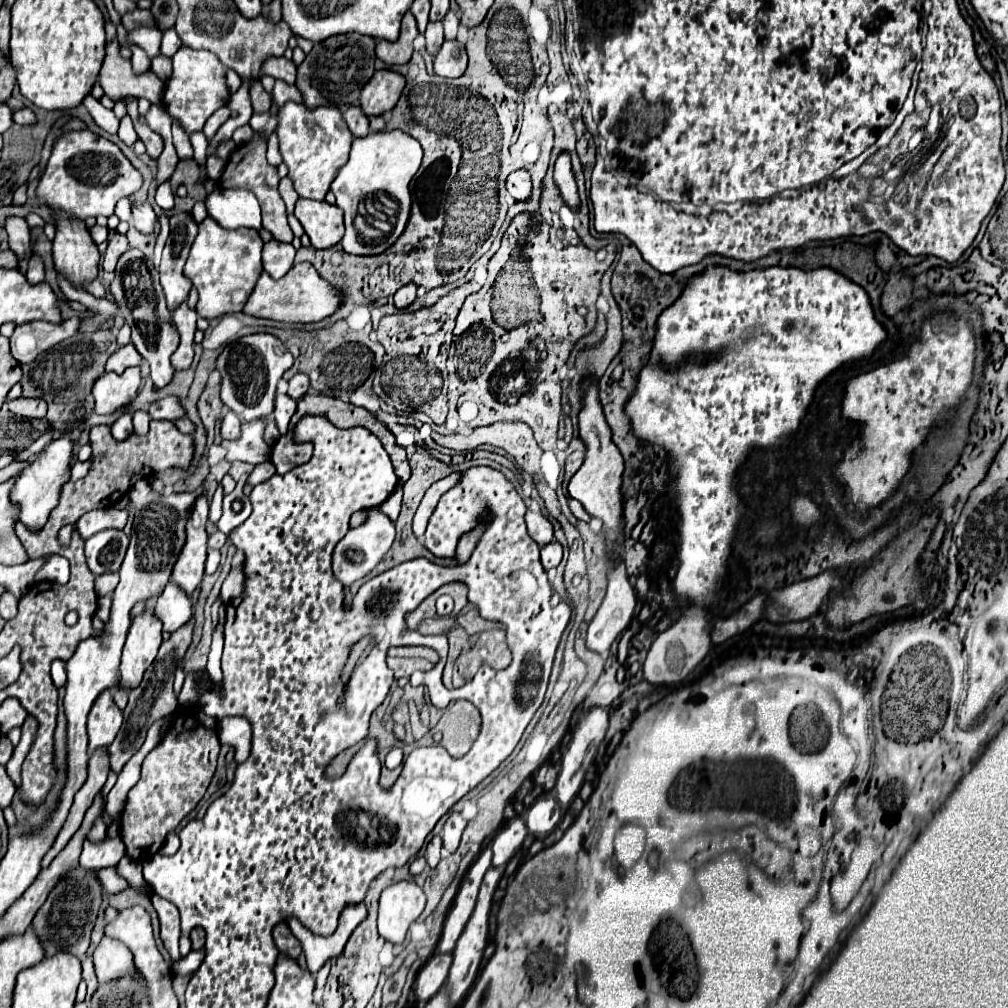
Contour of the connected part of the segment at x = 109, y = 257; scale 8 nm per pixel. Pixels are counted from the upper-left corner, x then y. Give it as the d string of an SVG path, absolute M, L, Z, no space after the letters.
M110 230L110 236L108 236L108 248L106 248L106 254L104 254L104 260L102 260L102 268L106 272L114 272L116 268L116 262L118 258L128 250L128 240L124 234L116 234L114 230Z

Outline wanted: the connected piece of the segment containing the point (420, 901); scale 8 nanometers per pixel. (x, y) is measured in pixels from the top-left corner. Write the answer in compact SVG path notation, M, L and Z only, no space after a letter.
M396 882L384 888L378 902L378 932L392 944L402 944L408 926L426 906L424 890L414 882Z

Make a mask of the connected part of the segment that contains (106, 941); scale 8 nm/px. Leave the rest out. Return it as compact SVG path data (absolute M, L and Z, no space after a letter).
M104 936L94 950L94 968L100 984L116 980L132 970L132 954L120 940Z

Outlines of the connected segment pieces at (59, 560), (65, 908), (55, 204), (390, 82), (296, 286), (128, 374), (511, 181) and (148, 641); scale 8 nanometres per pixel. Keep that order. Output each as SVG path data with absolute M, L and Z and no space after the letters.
M50 556L48 564L44 568L40 568L40 572L35 575L35 581L50 581L58 584L66 584L69 580L70 564L66 558L62 556Z
M76 866L56 882L56 886L50 890L46 902L42 904L42 908L38 910L32 922L32 928L38 934L46 950L46 956L54 956L60 950L68 950L78 958L86 954L90 946L94 922L100 914L102 898L104 898L104 890L94 870L84 870Z
M90 130L64 134L48 160L48 166L38 184L38 196L52 208L74 214L80 220L88 216L112 216L120 198L134 194L142 186L140 172L128 162L120 148Z
M378 70L360 94L360 108L366 116L382 116L392 110L402 94L404 78L390 70Z
M296 264L280 280L274 280L266 272L262 272L242 312L248 316L268 318L284 324L312 324L332 316L340 308L340 304L342 292L336 290L332 284L328 284L324 278L320 278L320 274L312 264Z
M128 368L124 374L104 374L94 386L96 414L112 414L126 406L140 388L140 368Z
M516 170L506 180L506 190L516 202L526 202L532 194L532 182L528 170Z
M146 606L142 614L132 618L126 644L122 650L122 688L132 688L154 662L162 644L162 622L154 614L154 606Z

